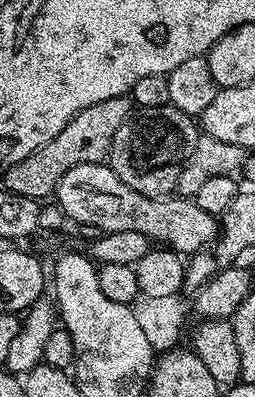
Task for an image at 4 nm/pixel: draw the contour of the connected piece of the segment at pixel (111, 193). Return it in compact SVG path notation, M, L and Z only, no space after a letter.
M106 163L73 166L73 170L69 170L65 174L65 178L61 178L53 196L68 221L75 223L76 220L77 223L84 224L87 228L99 228L95 230L100 233L133 230L137 234L145 234L145 238L156 245L171 248L180 254L194 254L212 247L216 236L221 232L220 221L216 217L205 214L205 210L201 210L201 206L197 206L194 199L184 198L178 194L169 196L137 194L137 190L125 186L125 182L121 182L121 178L117 178L117 174L113 174L113 170Z

